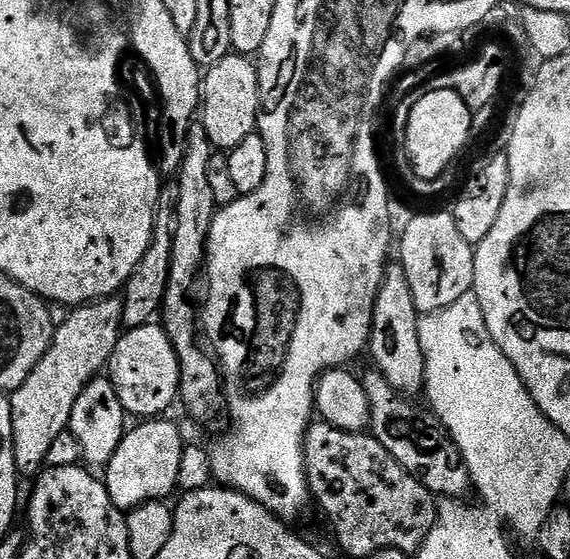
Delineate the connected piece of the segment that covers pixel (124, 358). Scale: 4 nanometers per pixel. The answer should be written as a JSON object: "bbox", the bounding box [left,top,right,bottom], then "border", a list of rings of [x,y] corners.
{"bbox":[109,321,181,421],"border":[[[152,321],[132,331],[124,330],[111,354],[109,378],[128,416],[136,415],[139,421],[166,416],[179,399],[181,369],[173,341],[169,341],[163,326]]]}

